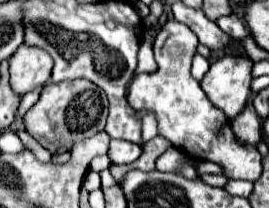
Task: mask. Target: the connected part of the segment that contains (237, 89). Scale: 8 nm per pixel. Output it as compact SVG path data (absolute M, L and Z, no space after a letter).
M227 54L213 62L201 80L201 88L211 98L211 104L223 110L229 120L245 108L251 96L251 68L253 62L247 56Z

